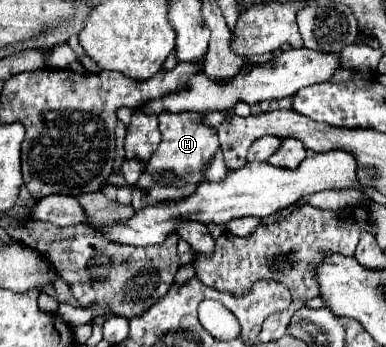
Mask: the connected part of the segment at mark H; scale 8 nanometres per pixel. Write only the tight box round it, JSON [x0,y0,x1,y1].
[148,113,220,185]

